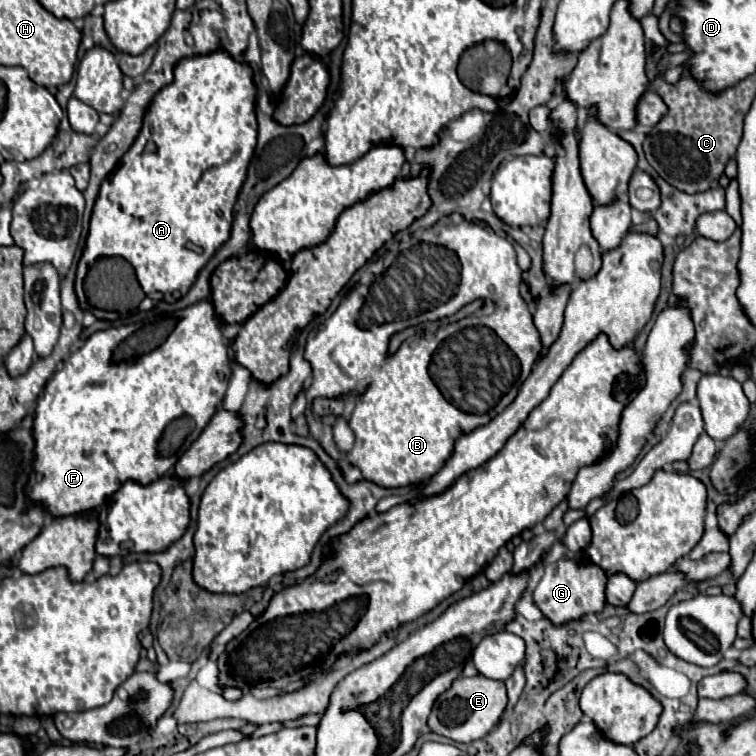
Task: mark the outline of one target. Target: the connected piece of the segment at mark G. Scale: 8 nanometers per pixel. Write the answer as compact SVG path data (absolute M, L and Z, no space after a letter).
M560 559L546 565L544 577L536 585L532 597L544 617L560 627L568 621L578 621L588 613L600 613L606 605L606 573L594 563L580 563L578 559Z

